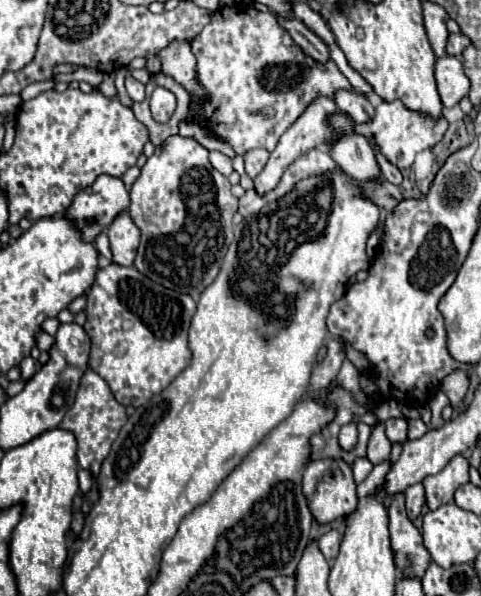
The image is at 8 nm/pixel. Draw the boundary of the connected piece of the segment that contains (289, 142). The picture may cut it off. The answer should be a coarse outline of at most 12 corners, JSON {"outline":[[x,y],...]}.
{"outline":[[325,95],[313,99],[283,133],[257,193],[275,189],[283,171],[309,149],[323,145],[337,113]]}

